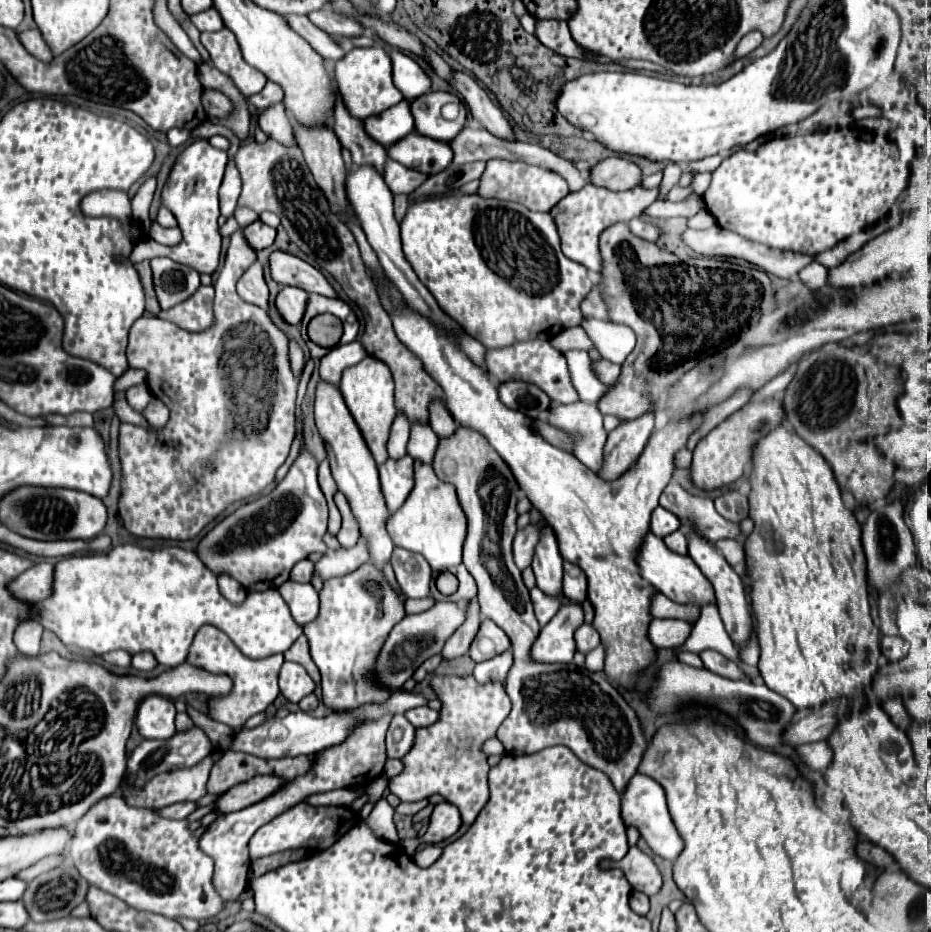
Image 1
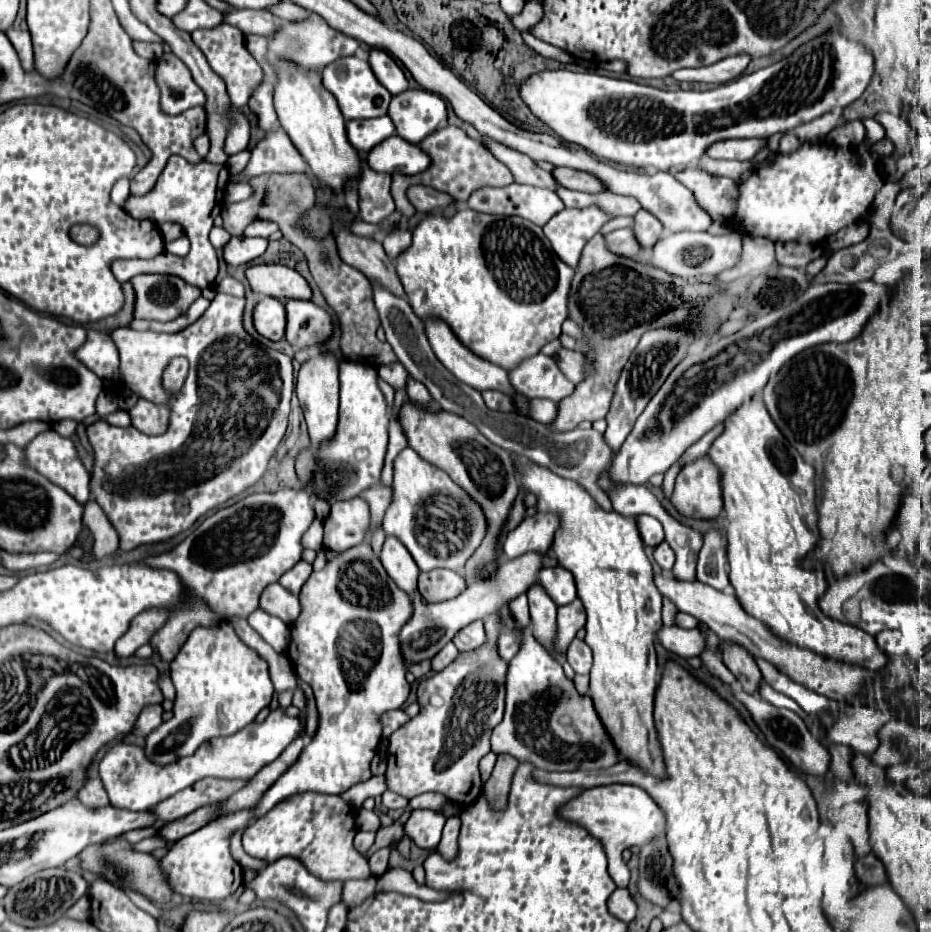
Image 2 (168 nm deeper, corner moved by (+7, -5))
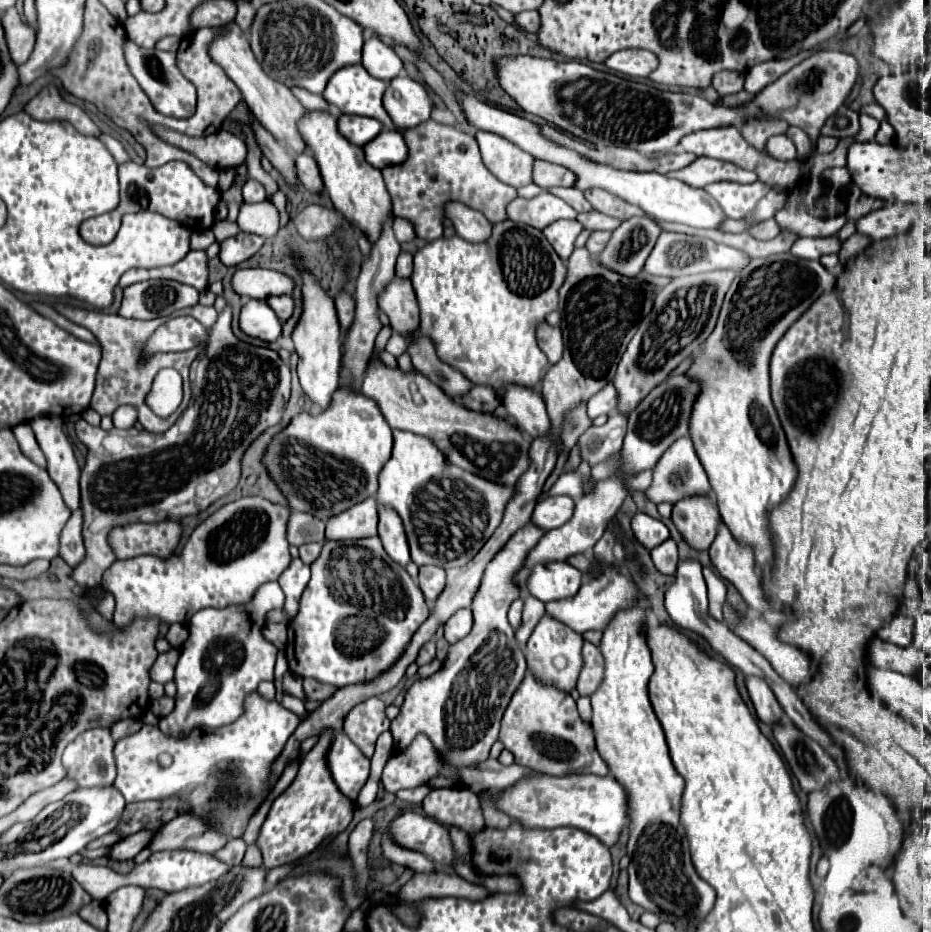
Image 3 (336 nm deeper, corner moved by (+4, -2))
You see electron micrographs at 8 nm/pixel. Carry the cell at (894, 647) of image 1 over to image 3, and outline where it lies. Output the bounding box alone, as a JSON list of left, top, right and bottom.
[877,616,915,646]

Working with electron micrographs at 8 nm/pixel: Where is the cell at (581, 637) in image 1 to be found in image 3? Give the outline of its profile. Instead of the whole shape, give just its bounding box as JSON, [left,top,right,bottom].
[577,642,605,696]

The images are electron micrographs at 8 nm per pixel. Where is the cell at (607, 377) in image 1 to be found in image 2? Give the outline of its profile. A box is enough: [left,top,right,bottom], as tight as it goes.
[556,349,586,383]

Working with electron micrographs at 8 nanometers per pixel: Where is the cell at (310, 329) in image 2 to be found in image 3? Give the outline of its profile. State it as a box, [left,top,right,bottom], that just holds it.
[265,296,293,322]

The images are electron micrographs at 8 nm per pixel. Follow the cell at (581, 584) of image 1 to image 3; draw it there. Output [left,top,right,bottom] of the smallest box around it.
[527,562,583,602]

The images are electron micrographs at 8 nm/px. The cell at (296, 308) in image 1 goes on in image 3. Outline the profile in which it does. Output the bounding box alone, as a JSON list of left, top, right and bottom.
[239,300,281,342]

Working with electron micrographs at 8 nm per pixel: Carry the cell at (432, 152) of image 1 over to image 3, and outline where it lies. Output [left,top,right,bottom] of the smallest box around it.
[363,130,407,168]

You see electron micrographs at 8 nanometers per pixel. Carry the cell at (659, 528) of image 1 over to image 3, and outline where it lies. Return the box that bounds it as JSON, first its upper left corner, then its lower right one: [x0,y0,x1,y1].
[631,512,669,550]

